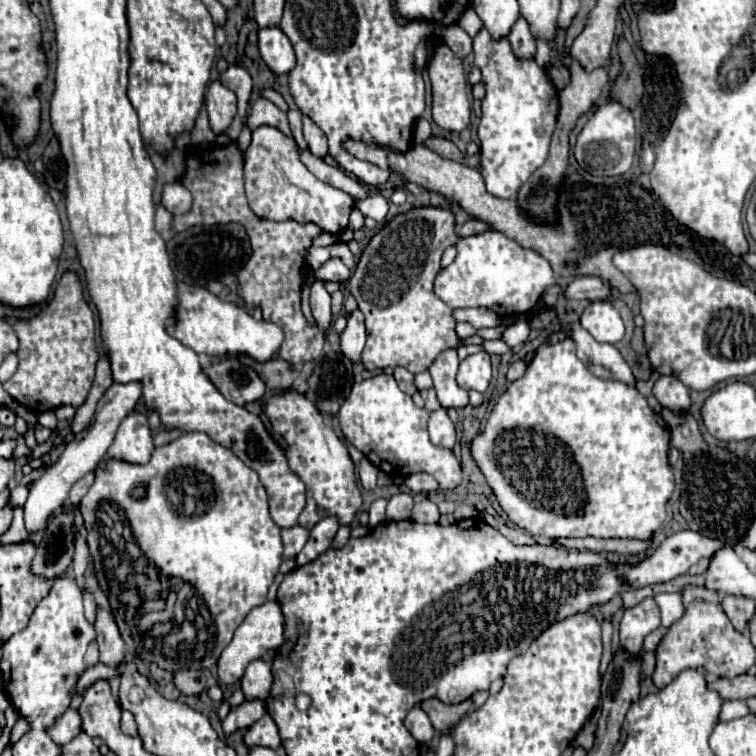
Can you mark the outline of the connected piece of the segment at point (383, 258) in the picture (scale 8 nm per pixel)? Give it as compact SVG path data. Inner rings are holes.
M413 208L405 214L395 216L383 230L379 230L367 244L353 278L349 280L349 290L355 296L361 312L365 314L367 324L367 344L361 354L361 364L365 370L377 368L395 368L403 366L409 372L425 372L437 354L447 348L459 348L459 338L455 334L455 318L451 308L433 294L433 280L441 268L441 254L449 244L455 244L459 238L455 234L455 218L449 210L443 208Z

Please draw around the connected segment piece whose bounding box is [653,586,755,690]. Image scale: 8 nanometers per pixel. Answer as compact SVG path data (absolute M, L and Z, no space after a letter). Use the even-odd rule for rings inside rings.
M685 586L681 590L681 598L685 606L683 616L669 626L667 634L655 648L657 664L653 672L653 684L661 690L669 682L673 682L685 668L695 668L719 678L735 678L753 670L755 648L751 640L745 634L737 632L727 620L721 608L719 594L715 590L707 590L705 586ZM693 594L699 596L693 598Z

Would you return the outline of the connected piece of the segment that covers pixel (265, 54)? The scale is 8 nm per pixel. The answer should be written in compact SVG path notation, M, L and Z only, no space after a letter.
M261 28L259 50L261 58L275 74L287 74L295 66L293 46L281 28Z

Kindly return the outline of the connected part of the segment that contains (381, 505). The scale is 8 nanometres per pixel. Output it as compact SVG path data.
M379 498L371 504L371 508L369 508L369 528L375 528L375 526L385 522L385 504L387 502L383 498Z

